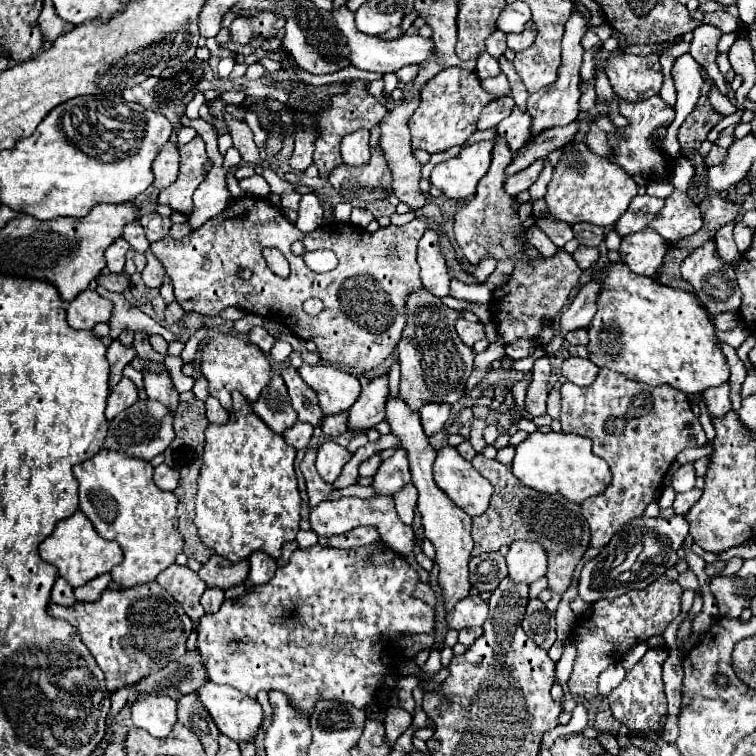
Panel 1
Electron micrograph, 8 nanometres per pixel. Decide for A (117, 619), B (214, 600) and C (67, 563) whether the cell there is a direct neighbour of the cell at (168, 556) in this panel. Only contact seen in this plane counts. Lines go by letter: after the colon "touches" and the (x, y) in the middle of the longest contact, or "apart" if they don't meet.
A: touches (138, 585)
B: apart
C: touches (104, 537)

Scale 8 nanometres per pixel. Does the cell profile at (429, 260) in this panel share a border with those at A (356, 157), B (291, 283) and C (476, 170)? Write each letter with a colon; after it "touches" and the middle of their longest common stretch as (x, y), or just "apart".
A: apart
B: touches (416, 257)
C: apart

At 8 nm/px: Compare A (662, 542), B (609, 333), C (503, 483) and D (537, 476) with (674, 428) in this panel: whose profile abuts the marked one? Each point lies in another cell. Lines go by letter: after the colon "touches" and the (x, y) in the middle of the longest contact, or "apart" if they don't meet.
A: touches (621, 528)
B: touches (644, 382)
C: touches (587, 524)
D: touches (598, 457)

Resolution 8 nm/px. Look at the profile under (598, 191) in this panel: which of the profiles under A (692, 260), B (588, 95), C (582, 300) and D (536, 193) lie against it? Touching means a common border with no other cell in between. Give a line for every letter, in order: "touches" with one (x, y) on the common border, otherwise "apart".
A: apart
B: apart
C: apart
D: touches (548, 182)

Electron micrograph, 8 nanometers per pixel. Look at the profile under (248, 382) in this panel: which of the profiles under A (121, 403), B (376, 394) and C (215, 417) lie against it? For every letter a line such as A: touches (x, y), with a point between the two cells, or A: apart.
A: apart
B: apart
C: touches (220, 403)

